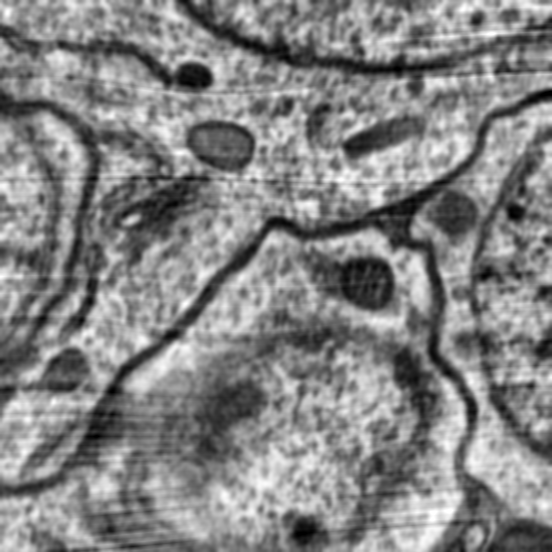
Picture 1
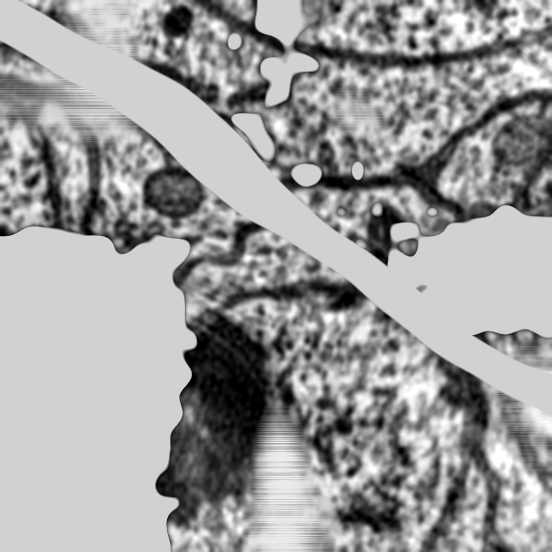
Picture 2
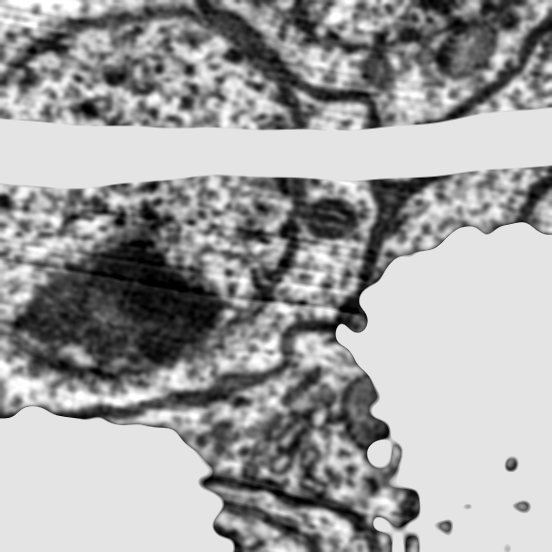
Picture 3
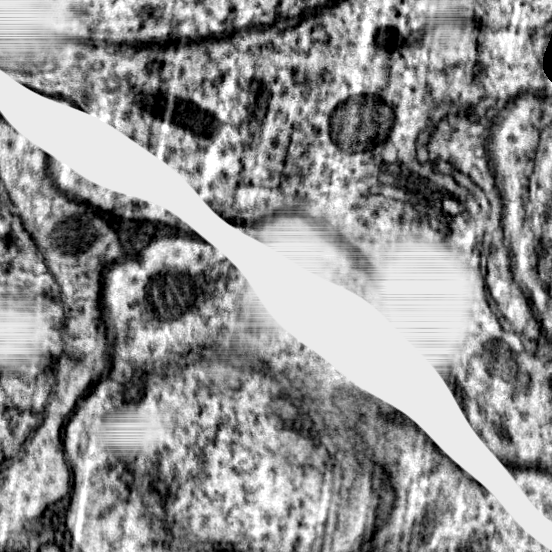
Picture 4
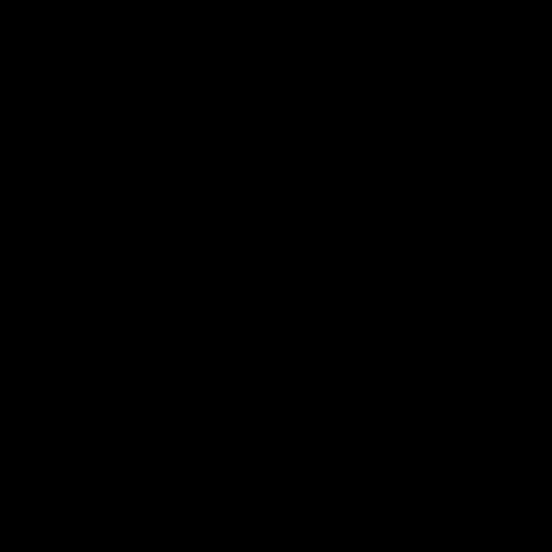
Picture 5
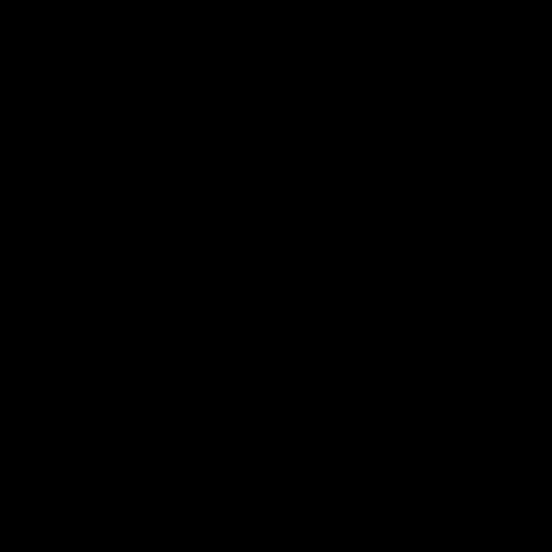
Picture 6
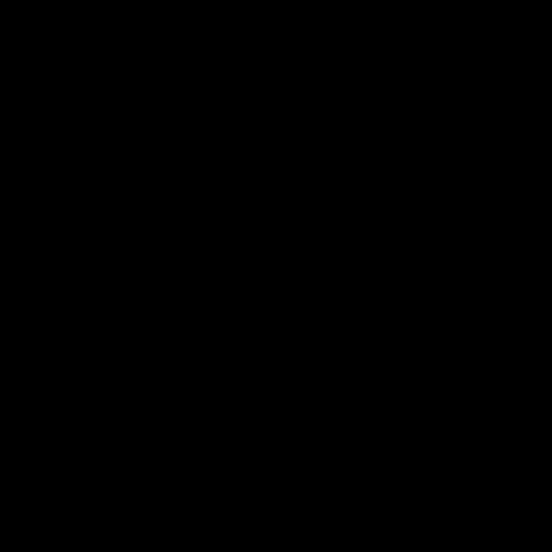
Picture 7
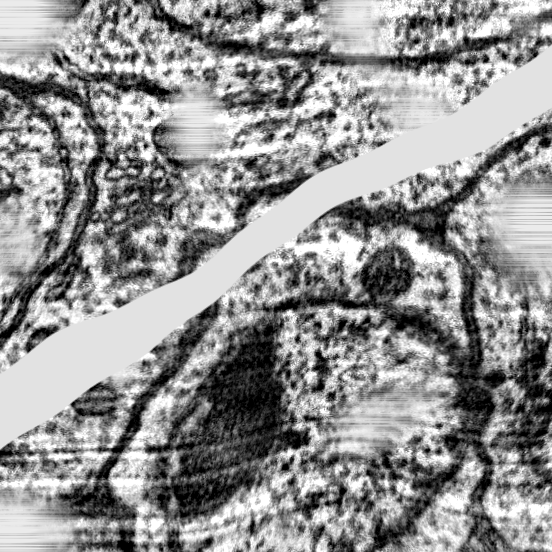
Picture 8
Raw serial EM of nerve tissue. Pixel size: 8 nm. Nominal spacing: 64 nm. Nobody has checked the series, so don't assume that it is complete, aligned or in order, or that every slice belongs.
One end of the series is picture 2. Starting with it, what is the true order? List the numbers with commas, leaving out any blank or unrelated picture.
2, 3, 8, 1, 4

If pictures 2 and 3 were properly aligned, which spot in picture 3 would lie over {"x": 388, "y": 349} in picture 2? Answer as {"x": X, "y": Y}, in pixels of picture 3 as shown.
{"x": 265, "y": 118}

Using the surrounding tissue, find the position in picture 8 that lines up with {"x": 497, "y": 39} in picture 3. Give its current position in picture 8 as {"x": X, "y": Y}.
{"x": 548, "y": 162}

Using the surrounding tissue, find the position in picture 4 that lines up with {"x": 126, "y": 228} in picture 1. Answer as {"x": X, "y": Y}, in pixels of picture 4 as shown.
{"x": 456, "y": 215}

